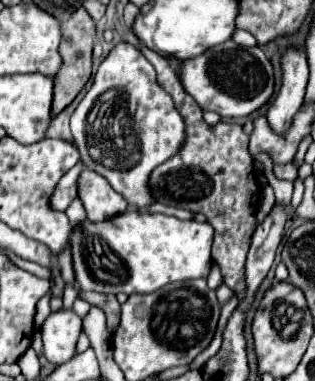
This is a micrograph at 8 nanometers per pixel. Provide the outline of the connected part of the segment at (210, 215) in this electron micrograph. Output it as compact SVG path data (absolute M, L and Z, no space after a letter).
M141 46L141 52L157 70L157 82L175 100L175 106L187 124L187 140L181 152L169 162L157 166L157 170L151 174L153 196L157 202L181 206L207 216L209 224L215 228L215 242L211 252L213 262L221 266L223 282L237 294L243 294L245 258L249 240L255 230L255 204L259 198L253 158L247 150L249 136L239 124L233 122L219 122L217 126L209 126L201 116L201 108L193 102L193 98L189 98L189 94L185 94L181 82L177 82L177 74L169 66L169 60L153 50L145 50L145 46Z

